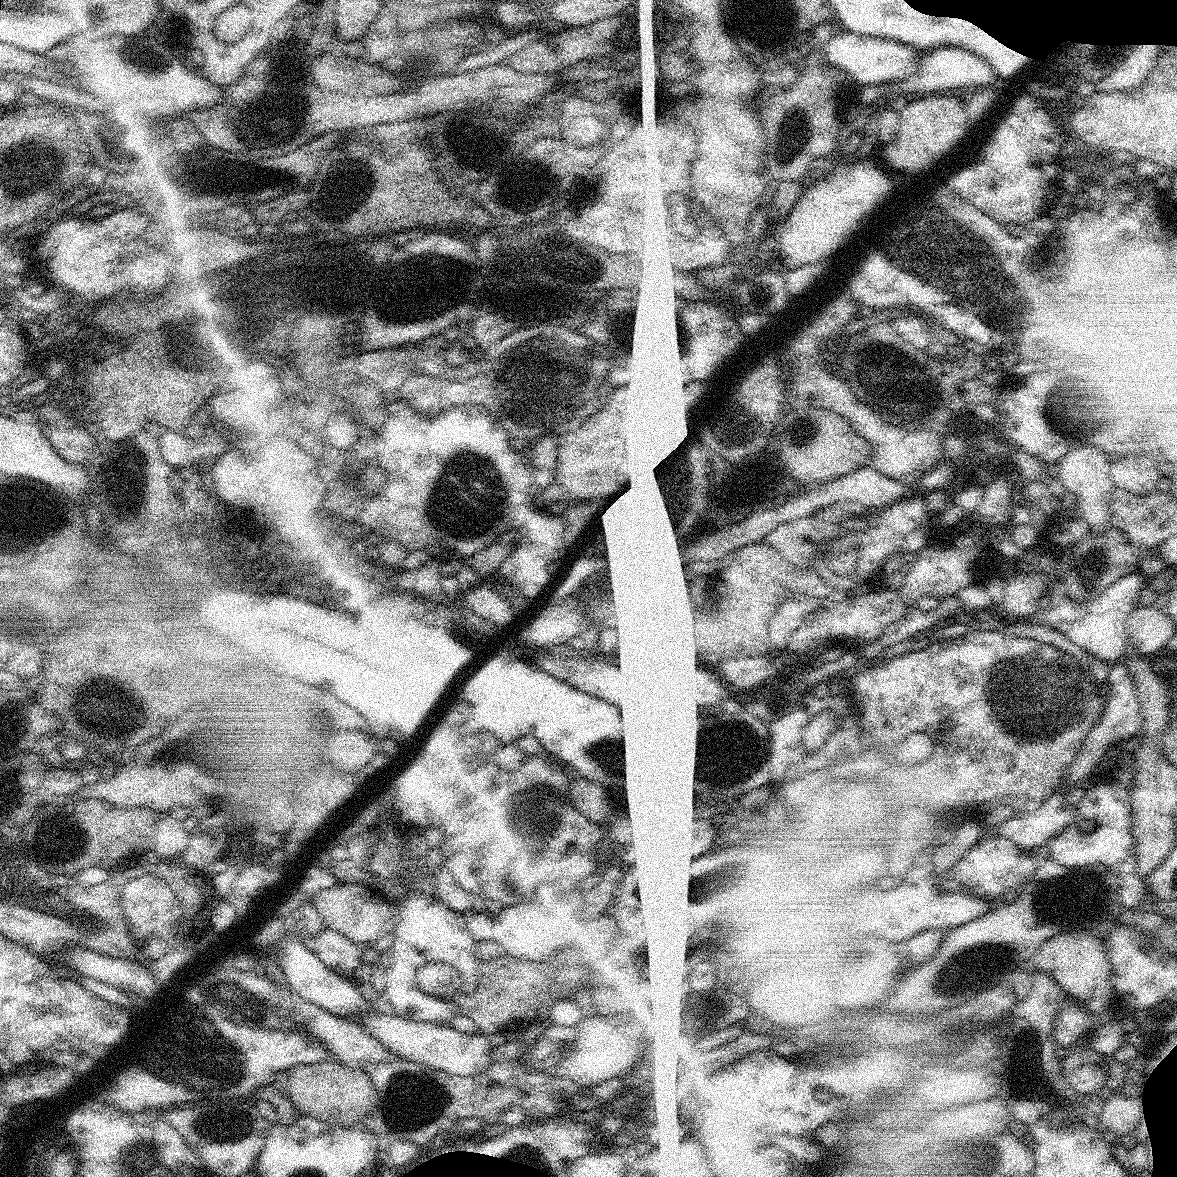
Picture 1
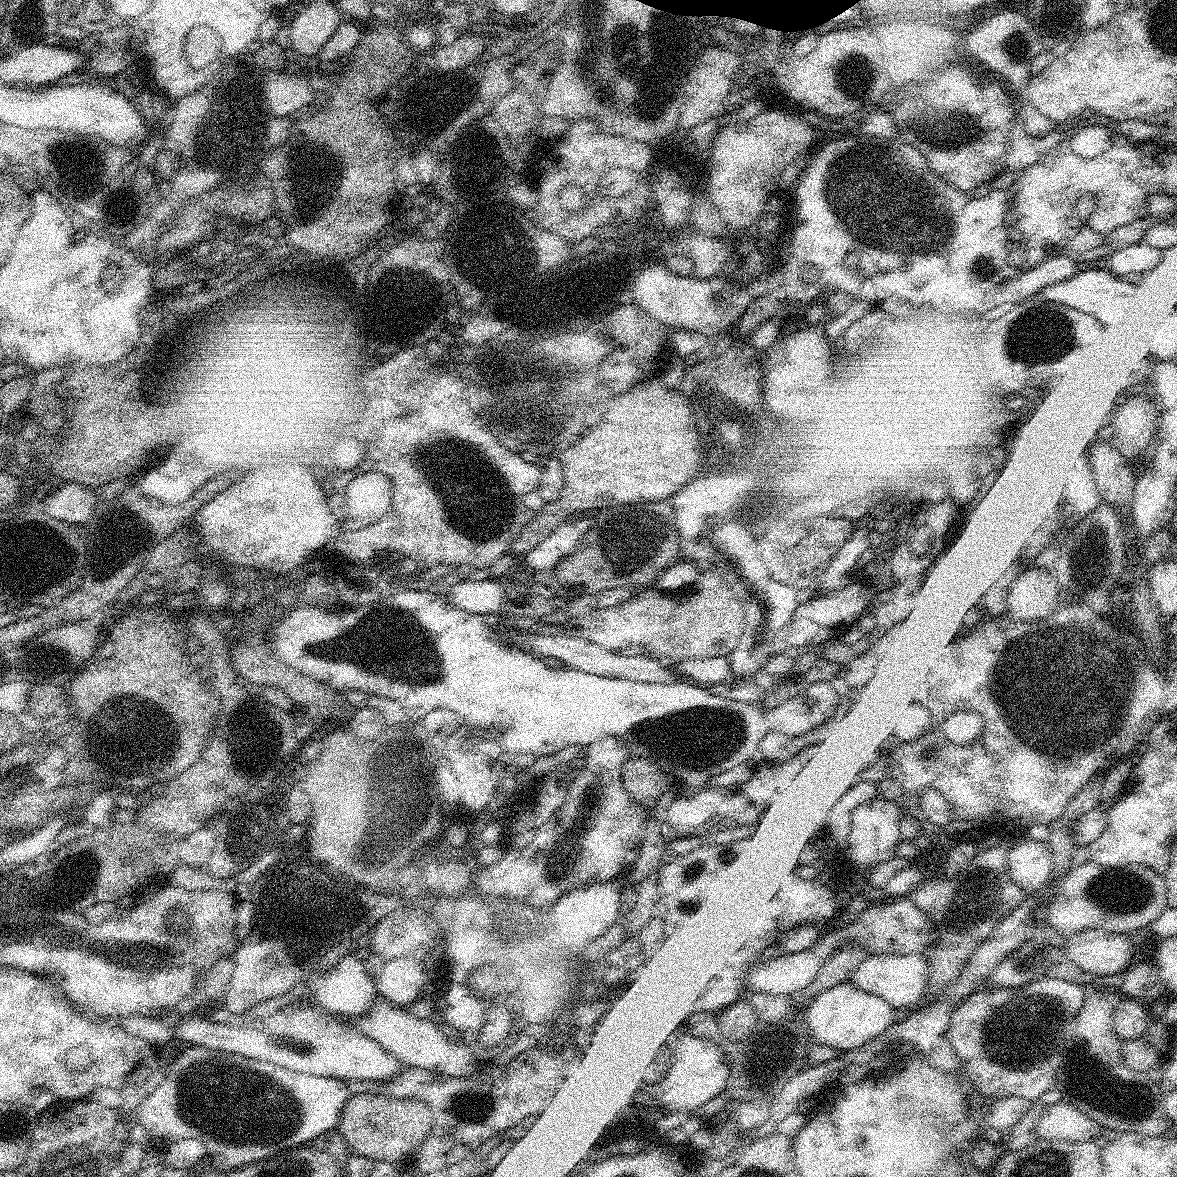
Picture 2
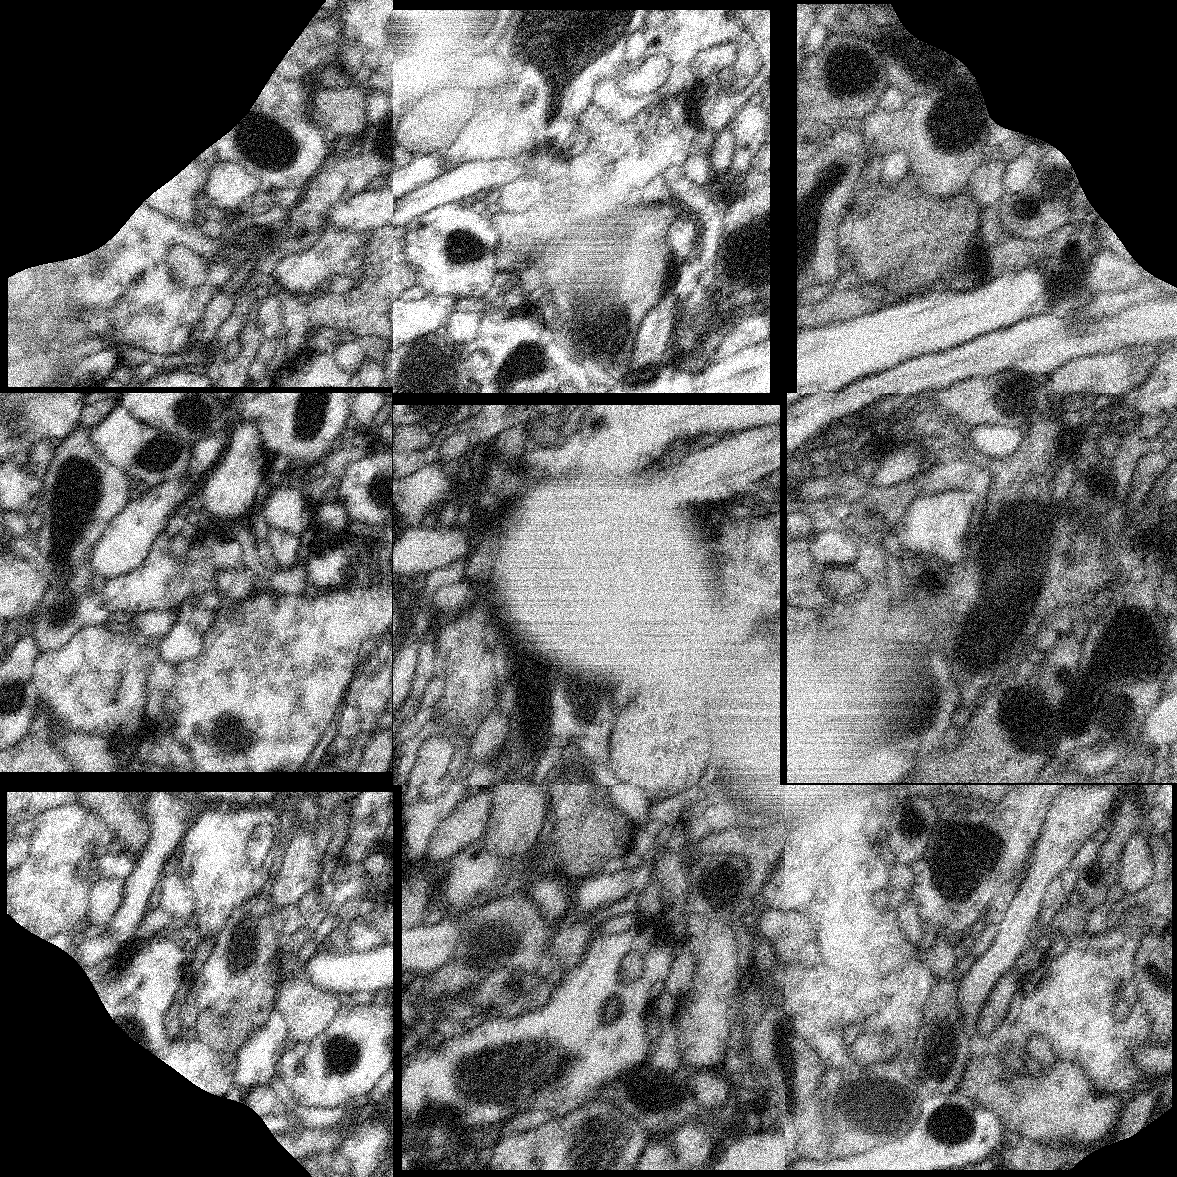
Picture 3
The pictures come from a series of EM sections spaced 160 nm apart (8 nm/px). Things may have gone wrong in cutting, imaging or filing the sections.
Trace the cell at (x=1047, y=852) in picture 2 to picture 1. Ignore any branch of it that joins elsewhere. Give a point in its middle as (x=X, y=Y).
(x=994, y=866)

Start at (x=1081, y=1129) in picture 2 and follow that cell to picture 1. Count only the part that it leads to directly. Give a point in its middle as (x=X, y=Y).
(x=989, y=1118)

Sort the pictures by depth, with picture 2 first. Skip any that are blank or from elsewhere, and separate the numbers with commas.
2, 1, 3

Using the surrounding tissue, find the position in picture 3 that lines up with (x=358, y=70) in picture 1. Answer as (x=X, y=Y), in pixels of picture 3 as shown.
(x=1091, y=837)

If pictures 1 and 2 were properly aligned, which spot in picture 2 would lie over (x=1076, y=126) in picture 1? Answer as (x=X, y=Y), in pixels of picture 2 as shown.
(x=1024, y=96)

